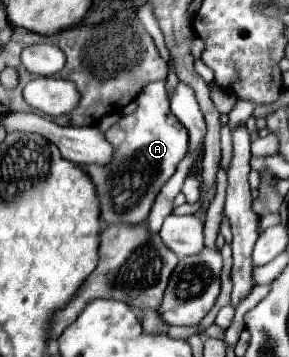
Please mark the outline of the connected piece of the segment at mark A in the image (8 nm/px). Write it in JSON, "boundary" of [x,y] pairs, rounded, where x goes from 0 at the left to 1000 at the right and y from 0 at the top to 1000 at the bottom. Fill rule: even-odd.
{"boundary":[[[571,227],[516,232],[474,272],[474,305],[419,328],[363,373],[363,389],[391,406],[391,445],[349,468],[287,468],[343,552],[343,613],[363,630],[488,630],[509,619],[557,524],[592,501],[647,429],[654,384],[585,305]]]}

